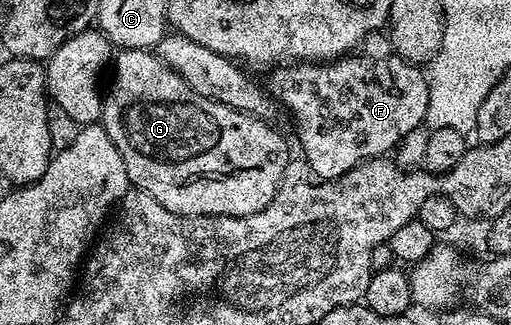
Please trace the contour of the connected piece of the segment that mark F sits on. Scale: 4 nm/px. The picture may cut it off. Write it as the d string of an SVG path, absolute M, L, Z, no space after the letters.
M383 32L371 33L358 51L334 61L292 63L285 69L274 97L292 112L300 149L319 180L332 181L355 165L391 154L403 137L424 124L428 106L425 70L400 57Z

